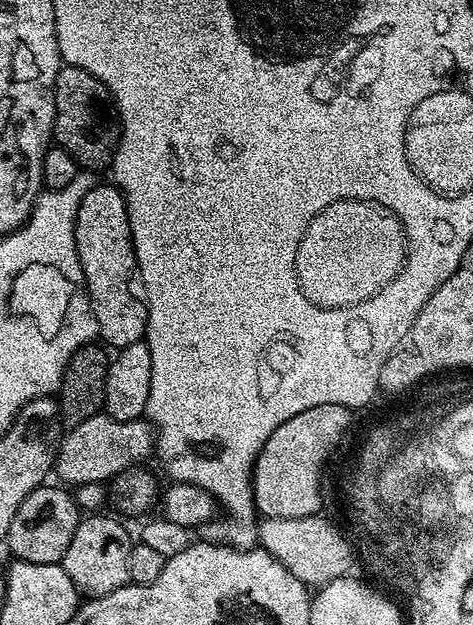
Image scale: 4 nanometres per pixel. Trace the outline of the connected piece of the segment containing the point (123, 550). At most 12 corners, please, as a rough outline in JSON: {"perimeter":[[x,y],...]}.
{"perimeter":[[82,517],[60,562],[78,595],[130,585],[122,519]]}

